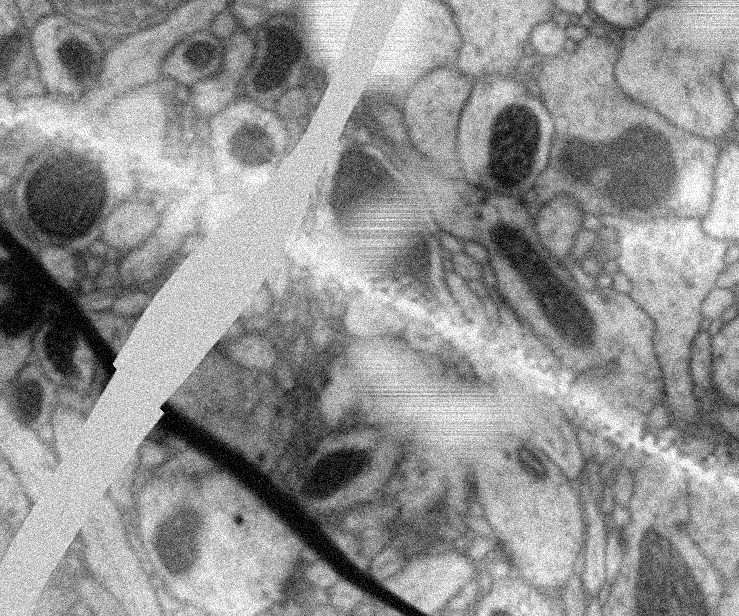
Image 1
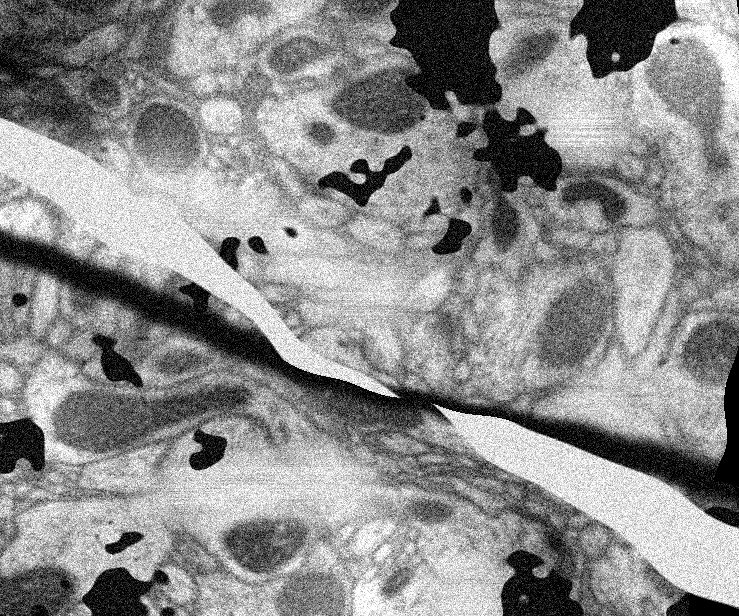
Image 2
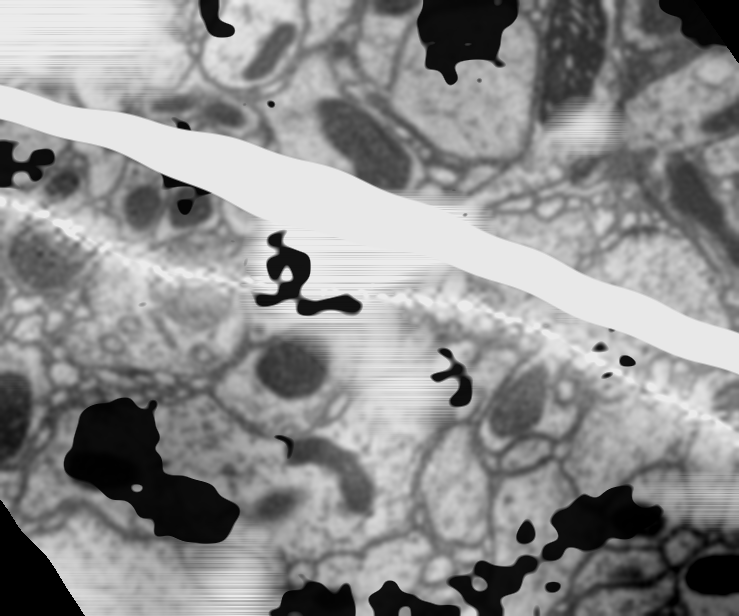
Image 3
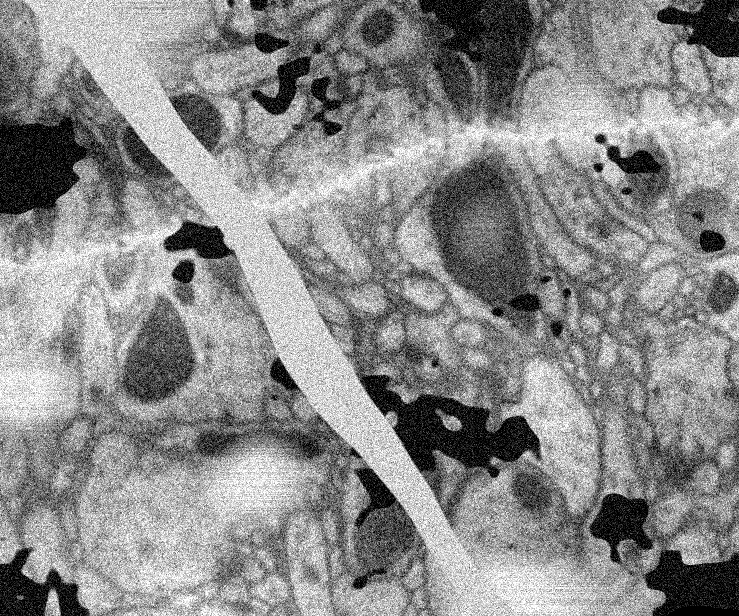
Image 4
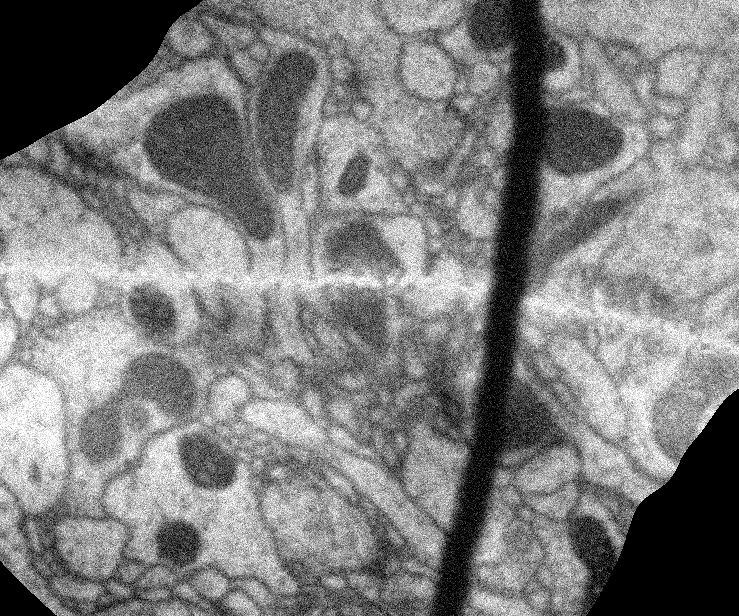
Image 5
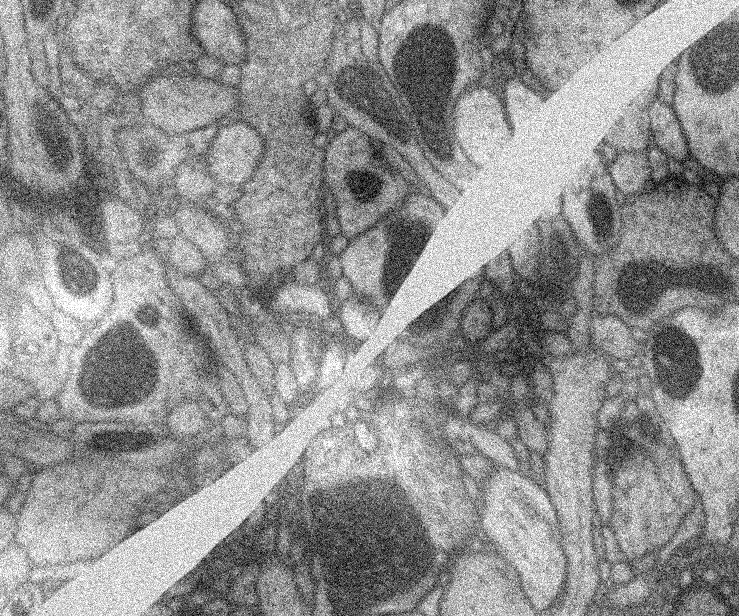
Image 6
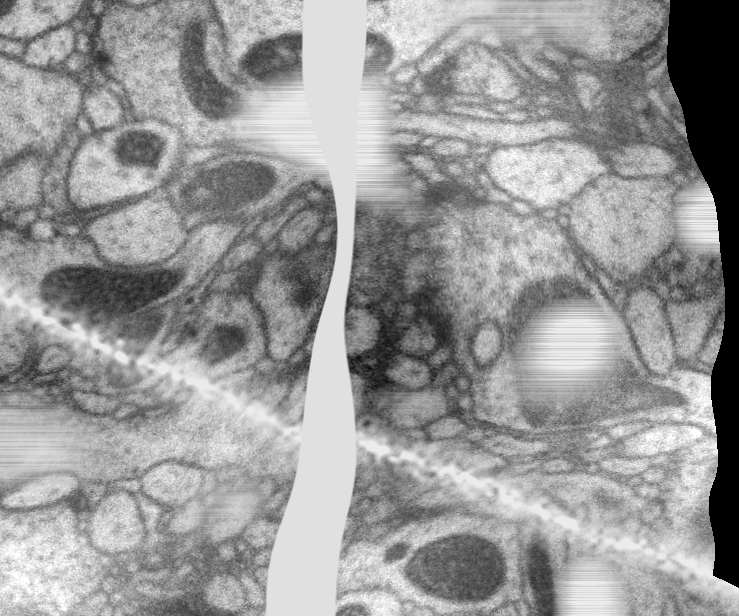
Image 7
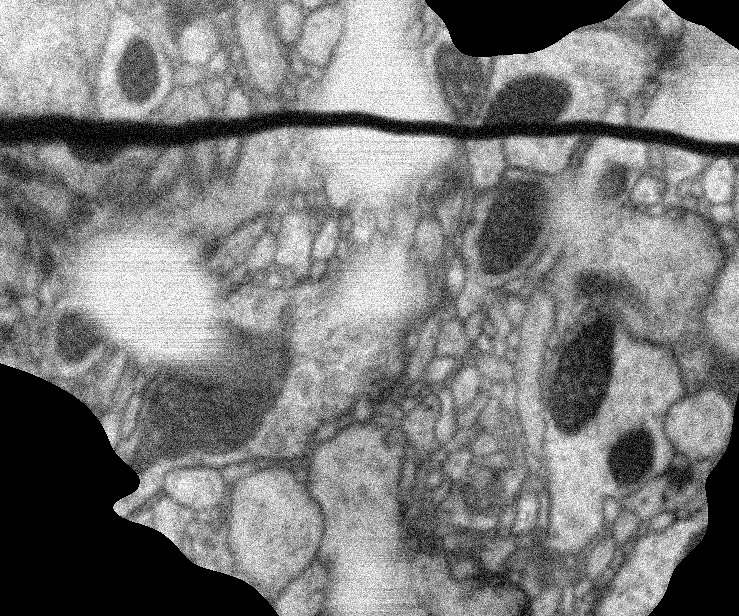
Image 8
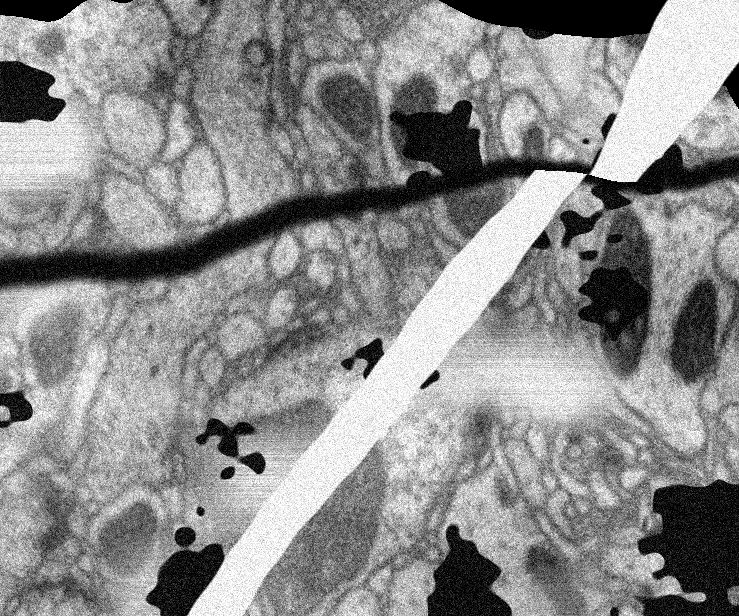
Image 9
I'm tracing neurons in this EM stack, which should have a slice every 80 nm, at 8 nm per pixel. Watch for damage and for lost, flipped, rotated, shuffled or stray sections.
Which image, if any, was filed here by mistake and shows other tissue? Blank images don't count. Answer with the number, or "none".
3

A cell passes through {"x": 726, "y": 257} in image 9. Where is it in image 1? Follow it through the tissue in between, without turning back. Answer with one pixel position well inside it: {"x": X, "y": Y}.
{"x": 737, "y": 209}

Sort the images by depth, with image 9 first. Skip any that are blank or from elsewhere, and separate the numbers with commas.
9, 8, 7, 6, 5, 4, 2, 1

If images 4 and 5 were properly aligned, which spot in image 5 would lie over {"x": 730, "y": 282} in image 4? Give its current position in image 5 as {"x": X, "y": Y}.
{"x": 197, "y": 465}

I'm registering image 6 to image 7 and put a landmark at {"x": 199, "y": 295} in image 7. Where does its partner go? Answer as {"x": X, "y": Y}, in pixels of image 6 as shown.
{"x": 417, "y": 163}

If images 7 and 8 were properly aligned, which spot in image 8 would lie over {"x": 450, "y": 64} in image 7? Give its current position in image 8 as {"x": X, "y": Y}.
{"x": 516, "y": 476}

